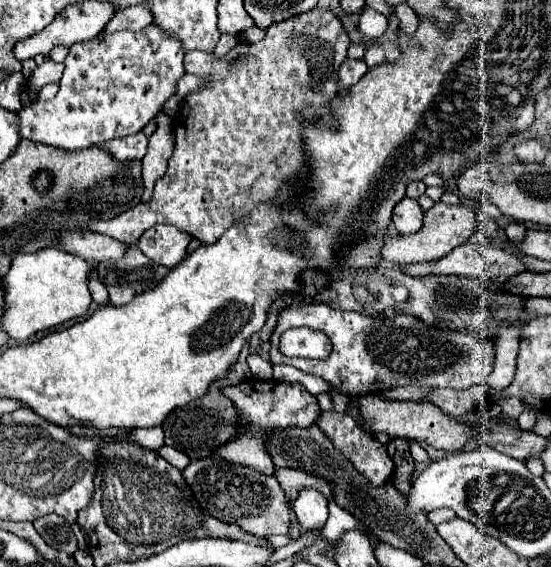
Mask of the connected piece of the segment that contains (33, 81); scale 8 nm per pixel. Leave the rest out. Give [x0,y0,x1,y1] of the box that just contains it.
[30,58,62,94]

